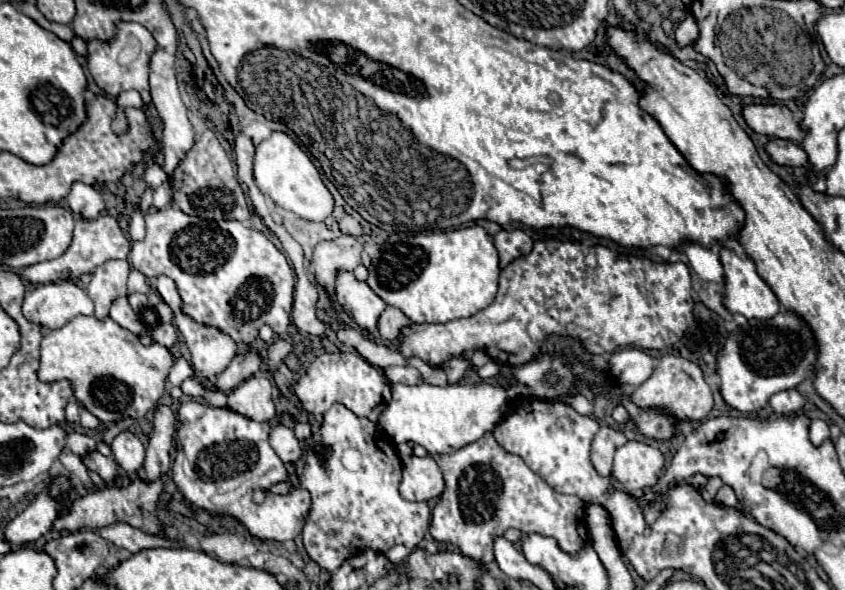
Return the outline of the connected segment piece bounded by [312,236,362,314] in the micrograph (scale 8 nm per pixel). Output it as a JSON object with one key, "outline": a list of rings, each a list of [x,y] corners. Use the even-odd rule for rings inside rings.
{"outline":[[[340,236],[334,240],[324,240],[314,248],[314,282],[326,290],[328,308],[326,312],[334,314],[332,296],[336,288],[336,274],[340,270],[352,272],[360,264],[362,244],[354,236]]]}

